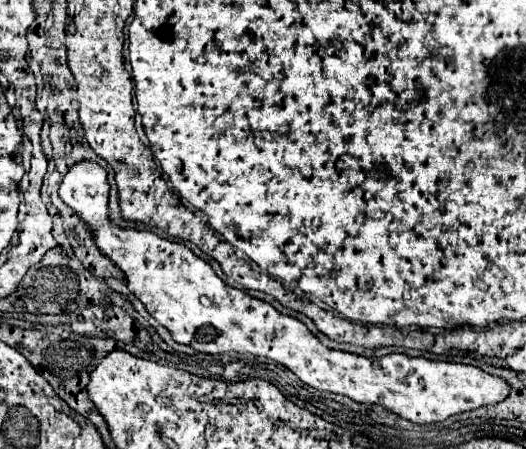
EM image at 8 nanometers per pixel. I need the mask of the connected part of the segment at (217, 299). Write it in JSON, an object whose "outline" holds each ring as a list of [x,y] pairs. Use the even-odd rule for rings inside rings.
{"outline":[[[92,161],[76,163],[60,185],[62,201],[88,223],[98,249],[126,273],[130,291],[134,291],[146,305],[148,313],[172,333],[174,341],[190,345],[200,353],[218,355],[236,351],[268,357],[288,367],[298,379],[314,389],[340,393],[358,403],[382,405],[384,409],[420,425],[440,423],[450,415],[494,405],[510,393],[504,379],[488,375],[472,365],[390,353],[380,357],[376,369],[376,365],[364,355],[328,349],[302,321],[276,311],[266,301],[226,285],[214,269],[204,259],[196,257],[184,243],[162,239],[150,231],[110,225],[108,191],[110,185],[106,181],[106,171]]]}

